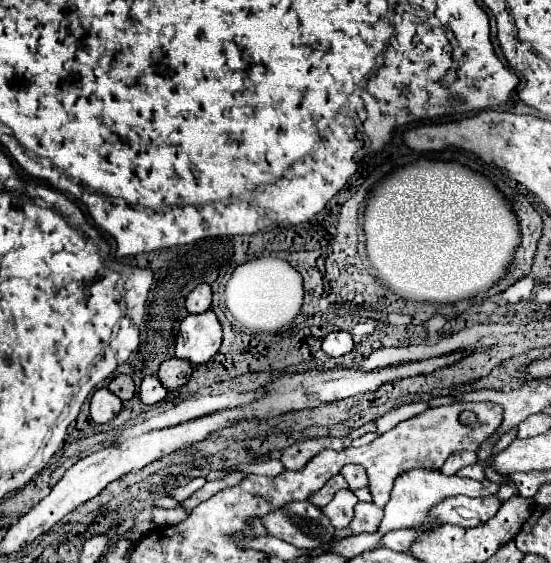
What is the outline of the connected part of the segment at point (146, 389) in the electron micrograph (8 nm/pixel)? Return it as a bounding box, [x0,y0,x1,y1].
[140,377,168,405]

